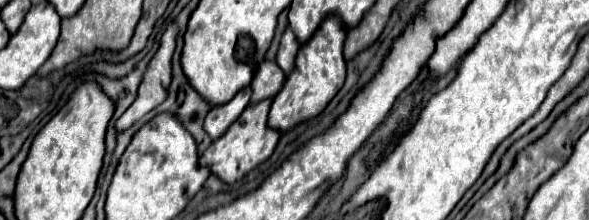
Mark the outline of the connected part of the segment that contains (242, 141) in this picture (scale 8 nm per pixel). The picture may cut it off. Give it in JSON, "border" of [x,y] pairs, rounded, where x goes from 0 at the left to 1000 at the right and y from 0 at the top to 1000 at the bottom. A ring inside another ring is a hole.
{"border":[[[460,445],[453,455],[443,455],[436,473],[423,473],[413,518],[402,536],[402,555],[396,555],[389,573],[389,591],[368,627],[348,691],[345,709],[338,718],[338,745],[341,755],[355,755],[358,782],[365,800],[372,800],[379,827],[385,836],[396,836],[402,818],[409,818],[426,764],[433,764],[436,745],[450,736],[463,673],[470,664],[474,645],[474,618],[477,600],[467,600],[463,582],[453,573],[453,518],[457,518],[457,482],[460,482]]]}

